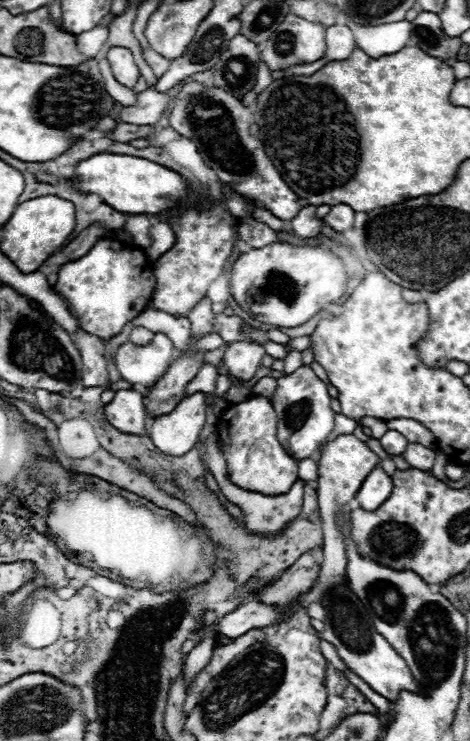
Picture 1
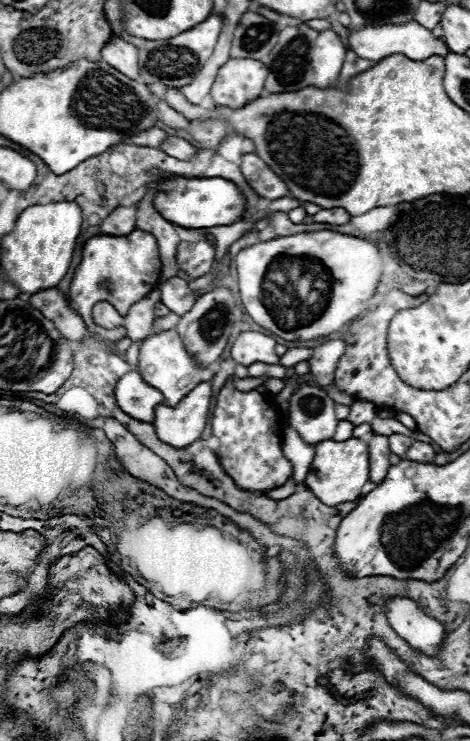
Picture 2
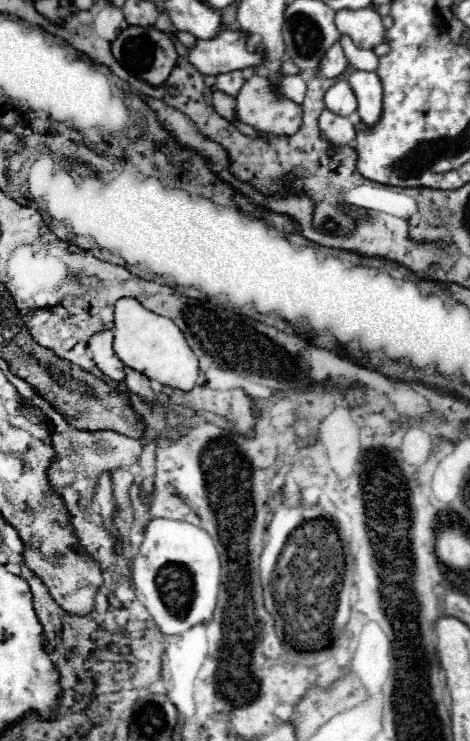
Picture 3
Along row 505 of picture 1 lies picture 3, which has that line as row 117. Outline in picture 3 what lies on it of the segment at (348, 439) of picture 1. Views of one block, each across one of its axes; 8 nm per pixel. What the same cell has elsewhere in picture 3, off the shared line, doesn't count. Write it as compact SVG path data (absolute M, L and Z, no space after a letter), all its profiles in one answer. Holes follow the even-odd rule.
M324 110L318 118L320 126L320 136L328 140L328 156L334 156L346 146L352 146L352 140L356 140L356 126L350 118L346 116L336 116L330 110Z

